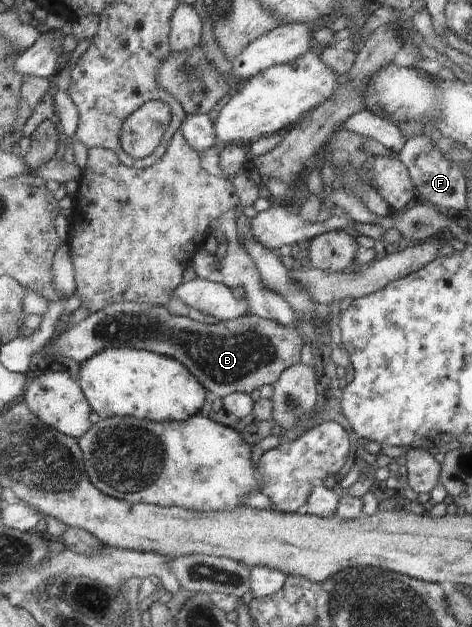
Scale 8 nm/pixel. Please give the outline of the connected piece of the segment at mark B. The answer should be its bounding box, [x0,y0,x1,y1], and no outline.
[43,301,306,398]

